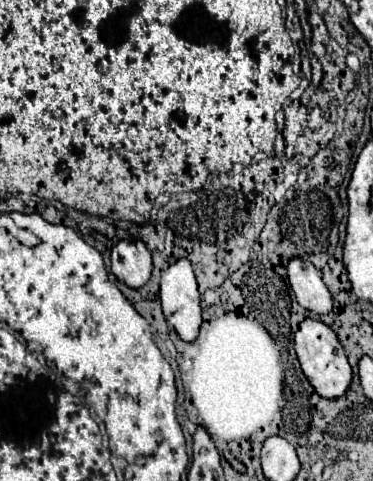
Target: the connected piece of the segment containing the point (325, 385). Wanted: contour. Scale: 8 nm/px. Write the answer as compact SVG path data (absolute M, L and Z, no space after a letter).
M304 319L294 335L294 347L300 361L300 367L310 381L310 385L316 389L316 393L324 399L338 399L346 395L350 383L352 383L352 367L344 355L344 349L336 337L336 333L324 325L322 321Z

